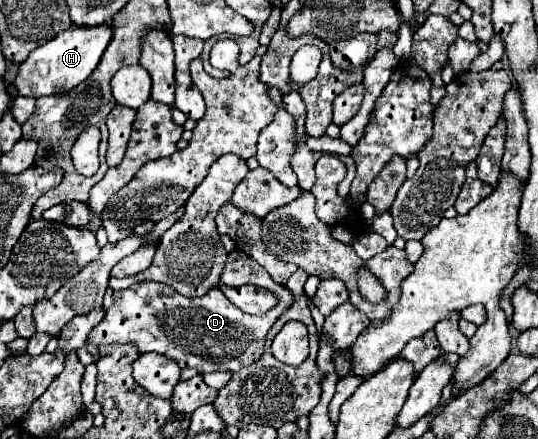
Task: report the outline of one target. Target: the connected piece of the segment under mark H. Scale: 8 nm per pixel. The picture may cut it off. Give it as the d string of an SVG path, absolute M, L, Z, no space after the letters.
M104 23L98 27L70 27L50 39L46 45L34 49L30 57L20 65L16 75L16 89L24 97L42 97L54 93L66 93L86 81L90 73L100 63L102 53L106 51L112 39L112 25Z

